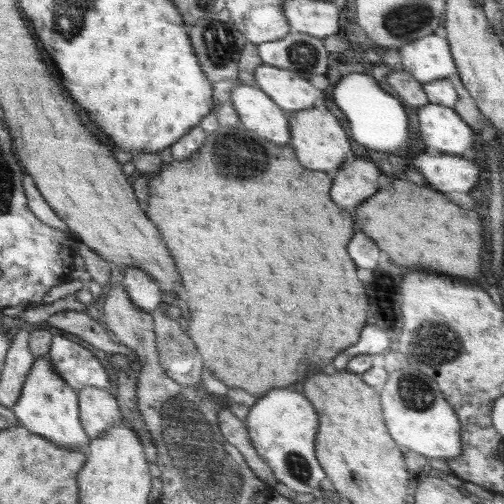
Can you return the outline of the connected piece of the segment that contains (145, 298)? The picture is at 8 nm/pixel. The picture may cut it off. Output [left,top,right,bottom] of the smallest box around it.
[122,267,162,313]

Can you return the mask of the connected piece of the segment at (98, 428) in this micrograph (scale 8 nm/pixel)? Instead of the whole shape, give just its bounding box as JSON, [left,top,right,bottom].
[79,386,122,440]

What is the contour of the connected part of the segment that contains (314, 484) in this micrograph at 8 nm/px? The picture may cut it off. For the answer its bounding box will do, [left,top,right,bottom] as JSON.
[246,388,326,494]

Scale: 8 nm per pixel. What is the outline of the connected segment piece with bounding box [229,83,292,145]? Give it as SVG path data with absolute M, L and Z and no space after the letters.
M242 83L231 90L229 100L240 118L241 126L276 144L286 145L290 142L289 114L266 91Z

